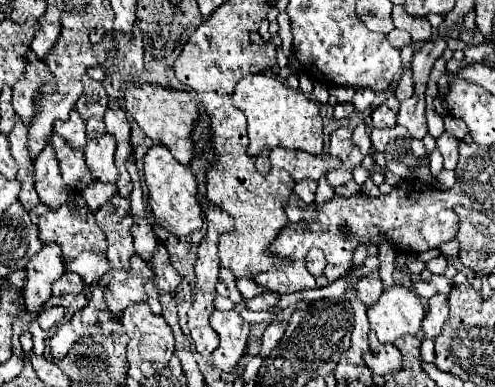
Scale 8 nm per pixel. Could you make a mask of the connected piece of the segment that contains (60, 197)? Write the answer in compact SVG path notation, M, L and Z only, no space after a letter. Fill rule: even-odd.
M45 145L45 149L35 157L35 189L39 193L39 201L57 209L59 205L69 201L71 189L63 183L61 171L57 169L57 159L53 157L53 145Z

